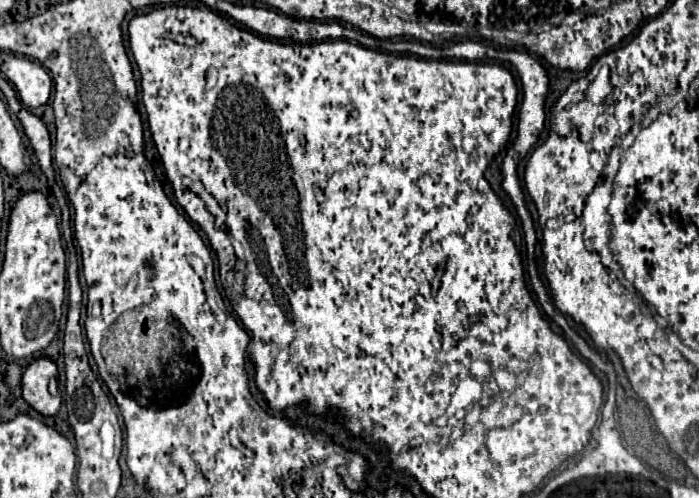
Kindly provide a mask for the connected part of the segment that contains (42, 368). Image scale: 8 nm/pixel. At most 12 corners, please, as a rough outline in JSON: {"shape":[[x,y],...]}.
{"shape":[[38,358],[22,376],[22,398],[42,416],[54,416],[60,396],[48,380],[58,376],[50,358]]}

